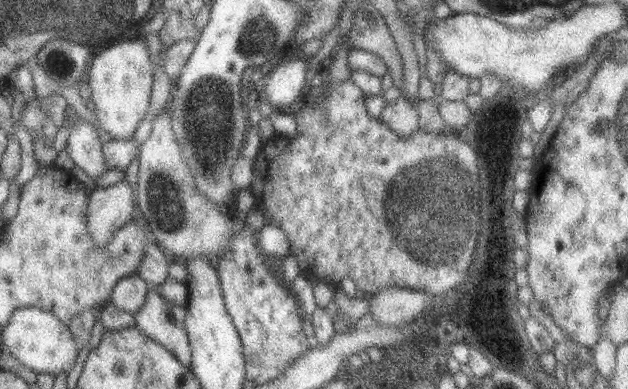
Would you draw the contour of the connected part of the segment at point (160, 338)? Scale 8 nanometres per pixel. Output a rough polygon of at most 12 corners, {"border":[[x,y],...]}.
{"border":[[146,283],[133,327],[185,367],[190,350],[184,307],[164,301]]}

